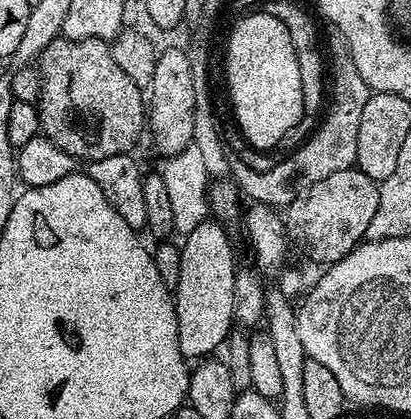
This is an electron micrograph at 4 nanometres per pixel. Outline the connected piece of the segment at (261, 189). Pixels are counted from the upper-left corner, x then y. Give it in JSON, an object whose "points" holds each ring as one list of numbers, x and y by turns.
{"points":[[330,29,328,33,327,54,331,59,331,98,333,94,334,106,330,108,325,119,320,119,319,125,305,141,296,147,296,151,301,153,301,182,245,182,245,187,240,191,246,199,253,198,249,200,254,203,274,208,290,206,316,182,331,176,331,172,343,172,356,167,359,120,363,117,363,107,367,104,371,91,367,80,359,76,355,60,351,60,351,52,347,48,347,40,343,40,343,32]]}

